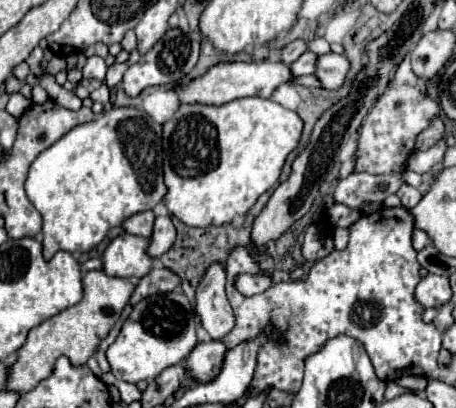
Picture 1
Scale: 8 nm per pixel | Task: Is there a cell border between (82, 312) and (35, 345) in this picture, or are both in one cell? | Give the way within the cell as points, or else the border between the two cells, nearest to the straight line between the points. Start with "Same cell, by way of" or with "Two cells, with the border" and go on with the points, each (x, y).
Same cell, by way of (63, 335)

